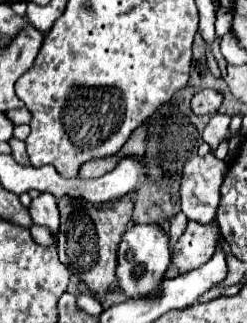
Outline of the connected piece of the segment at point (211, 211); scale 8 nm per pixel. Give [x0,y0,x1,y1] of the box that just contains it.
[181,153,227,223]

